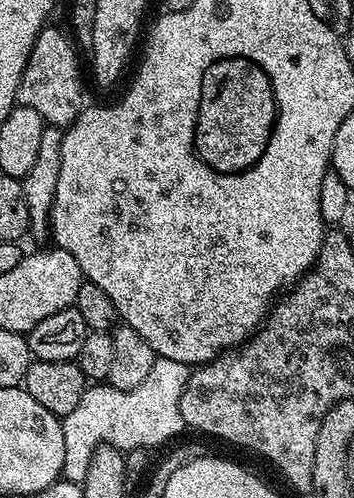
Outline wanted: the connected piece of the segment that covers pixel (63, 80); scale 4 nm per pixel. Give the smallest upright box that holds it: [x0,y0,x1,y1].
[17,27,86,127]

